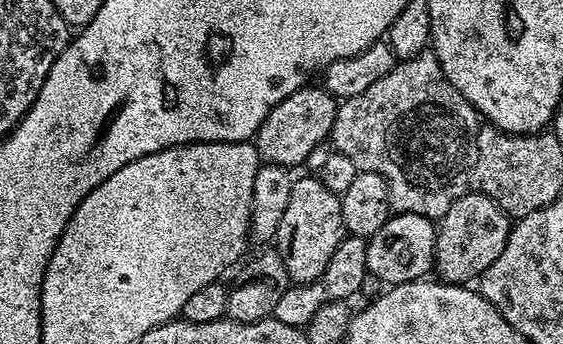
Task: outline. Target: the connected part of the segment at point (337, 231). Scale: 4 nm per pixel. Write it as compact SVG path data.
M298 176L294 180L291 200L283 211L283 219L279 223L275 238L275 248L283 259L283 267L287 267L290 282L298 285L308 285L309 282L319 279L323 271L327 271L327 263L331 263L335 247L339 247L339 243L347 235L340 196L327 191L320 176L304 176Z

